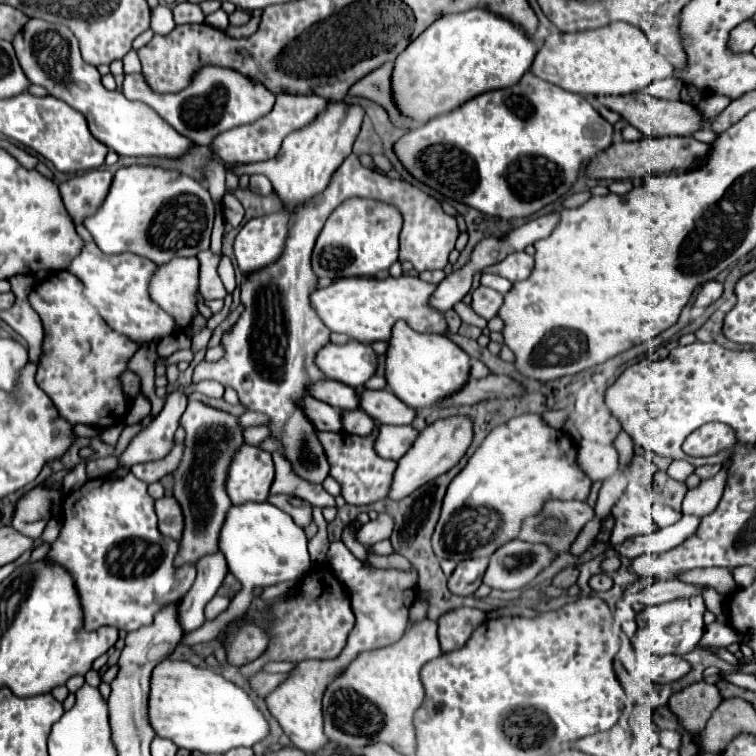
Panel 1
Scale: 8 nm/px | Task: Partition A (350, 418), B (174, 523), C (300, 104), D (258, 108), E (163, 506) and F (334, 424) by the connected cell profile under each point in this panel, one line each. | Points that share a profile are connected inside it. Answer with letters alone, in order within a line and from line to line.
A
B E
C
D
F

